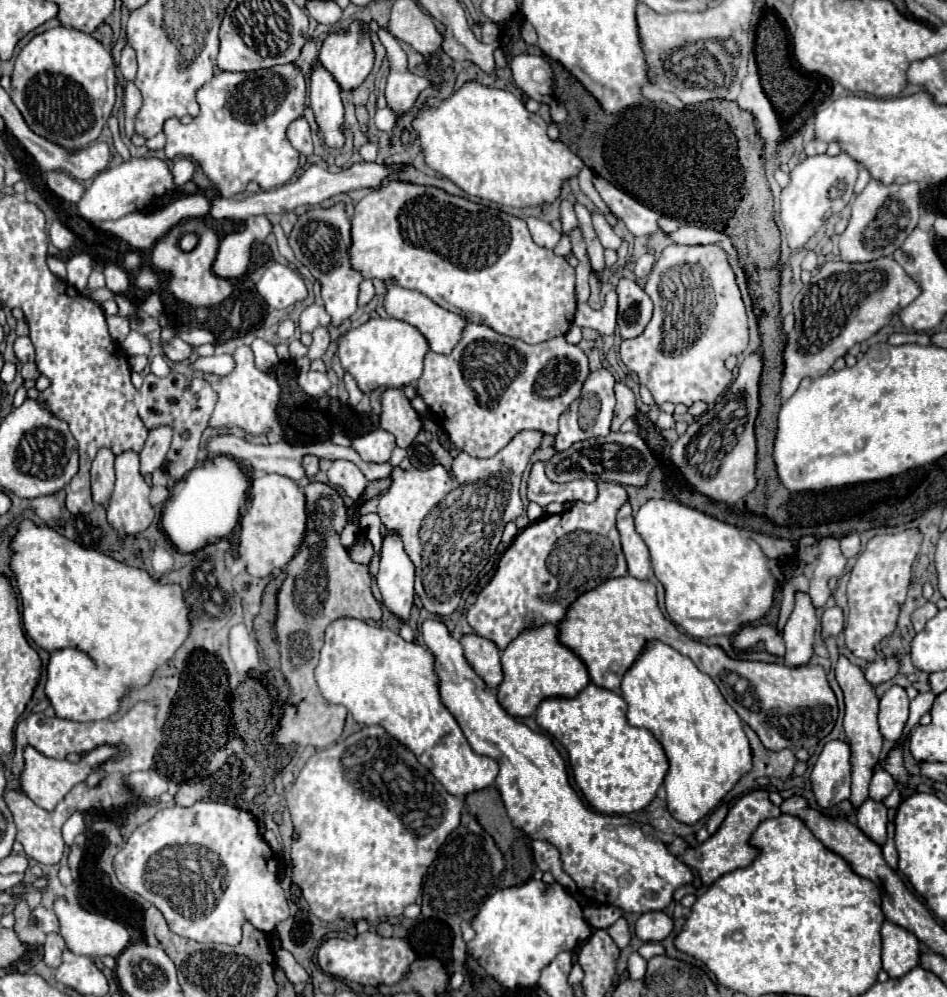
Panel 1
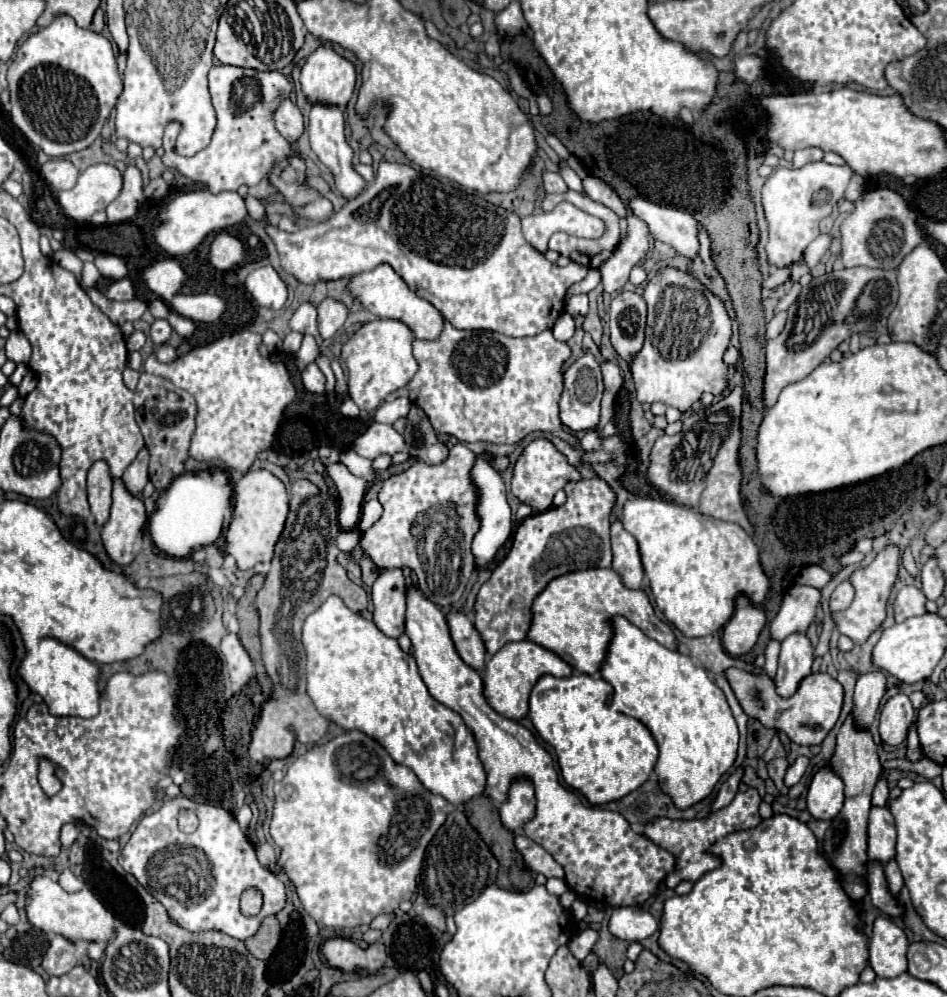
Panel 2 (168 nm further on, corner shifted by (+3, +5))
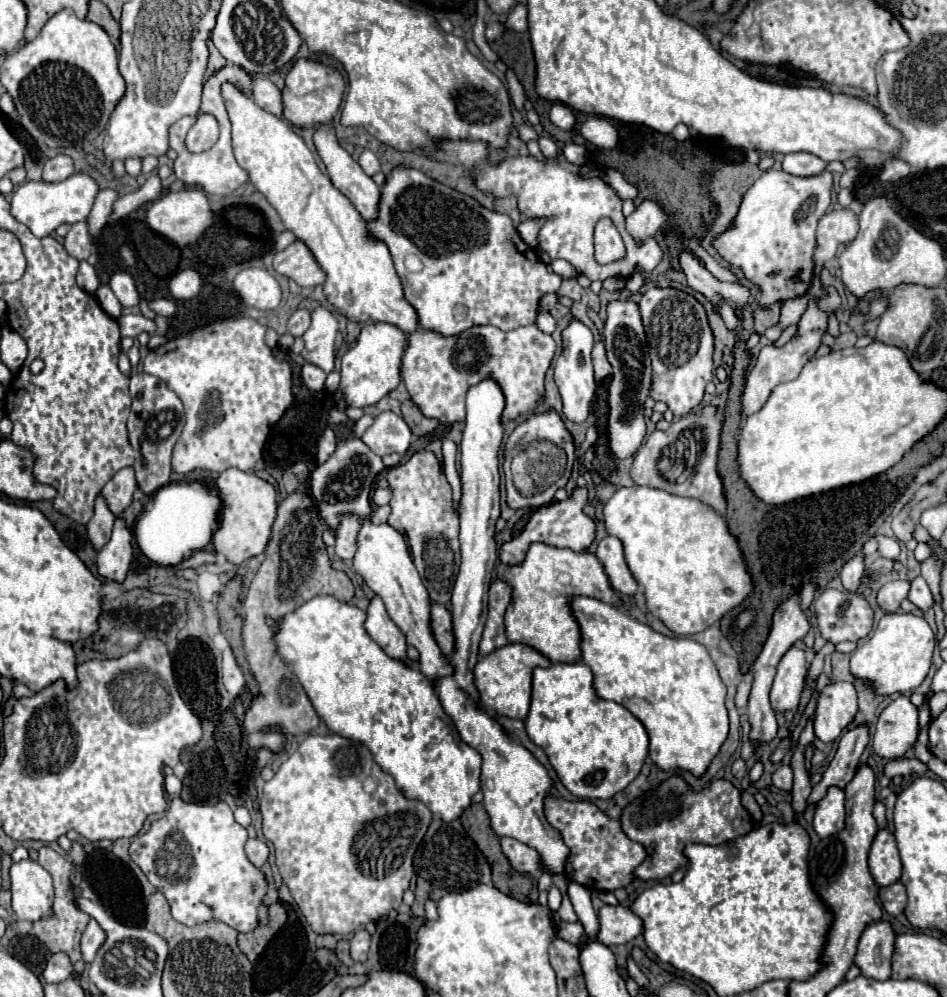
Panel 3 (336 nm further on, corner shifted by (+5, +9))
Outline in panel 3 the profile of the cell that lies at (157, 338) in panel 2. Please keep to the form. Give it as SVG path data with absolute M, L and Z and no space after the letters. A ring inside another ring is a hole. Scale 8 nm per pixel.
M142 314L120 316L118 326L120 326L120 336L130 336L130 338L136 338L140 332L152 334L156 330L156 324L152 320L148 320L148 318L144 318Z

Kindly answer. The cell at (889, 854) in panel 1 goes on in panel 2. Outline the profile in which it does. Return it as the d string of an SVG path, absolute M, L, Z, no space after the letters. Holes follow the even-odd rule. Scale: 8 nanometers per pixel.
M894 858L888 860L888 864L886 864L884 870L886 870L886 880L888 880L888 886L890 886L890 892L892 892L894 896L898 896L902 884L904 884L904 880L902 880L902 874L900 874L900 868L898 868L896 860L894 860Z

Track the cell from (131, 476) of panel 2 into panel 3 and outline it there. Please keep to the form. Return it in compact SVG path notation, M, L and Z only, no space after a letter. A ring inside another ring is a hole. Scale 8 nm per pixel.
M122 468L112 476L112 480L102 488L102 498L114 516L120 516L132 502L132 494L136 490L136 478L132 468Z

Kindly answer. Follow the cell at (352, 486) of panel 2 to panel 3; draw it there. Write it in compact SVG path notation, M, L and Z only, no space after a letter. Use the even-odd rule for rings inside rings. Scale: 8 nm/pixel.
M350 514L346 516L338 530L336 530L336 554L342 558L342 560L352 560L354 558L354 552L356 552L356 534L360 530L360 520L358 516Z

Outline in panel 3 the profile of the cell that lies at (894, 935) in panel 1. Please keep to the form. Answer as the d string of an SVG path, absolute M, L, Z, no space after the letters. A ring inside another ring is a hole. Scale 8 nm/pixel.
M872 922L860 936L854 964L860 968L862 976L874 980L888 980L894 954L894 930L888 922Z

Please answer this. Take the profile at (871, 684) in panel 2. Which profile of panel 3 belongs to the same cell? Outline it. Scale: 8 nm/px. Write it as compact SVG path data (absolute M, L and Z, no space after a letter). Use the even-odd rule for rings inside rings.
M854 726L840 736L836 756L830 762L828 770L824 772L822 780L812 788L812 792L808 796L808 804L816 806L824 798L824 794L828 792L830 786L836 786L842 790L846 788L846 784L852 780L852 776L860 764L860 756L864 752L866 744L868 744L866 726Z

